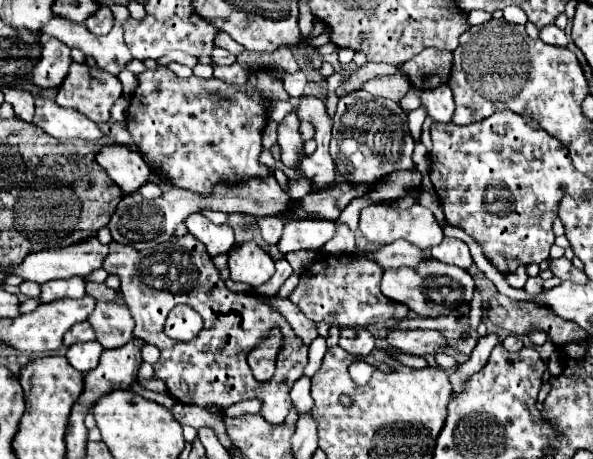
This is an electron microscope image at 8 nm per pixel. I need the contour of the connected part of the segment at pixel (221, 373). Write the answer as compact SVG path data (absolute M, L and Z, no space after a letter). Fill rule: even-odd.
M192 234L174 236L170 240L170 252L136 250L134 246L116 242L110 242L108 248L110 252L102 262L102 268L120 278L122 298L136 322L134 336L154 344L162 352L160 362L154 364L154 374L166 382L170 396L183 404L216 405L222 409L246 398L258 398L262 400L260 414L268 418L270 424L282 424L292 408L290 388L302 376L308 362L308 346L294 334L284 316L268 310L270 306L254 298L254 294L230 292L212 258ZM176 304L188 304L204 318L204 328L192 342L172 342L162 332L166 314ZM274 326L280 328L284 346L276 356L274 376L268 382L258 382L252 376L246 356L260 344L260 338L272 334Z

